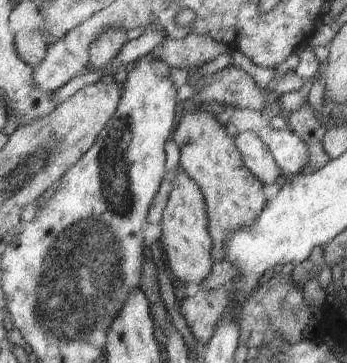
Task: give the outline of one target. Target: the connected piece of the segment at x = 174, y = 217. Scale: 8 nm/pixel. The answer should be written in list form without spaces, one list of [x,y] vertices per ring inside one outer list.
[[[181,168],[175,175],[167,206],[164,210],[162,244],[170,264],[170,273],[183,284],[200,284],[210,274],[215,262],[211,254],[214,240],[210,235],[206,197],[202,188]]]

